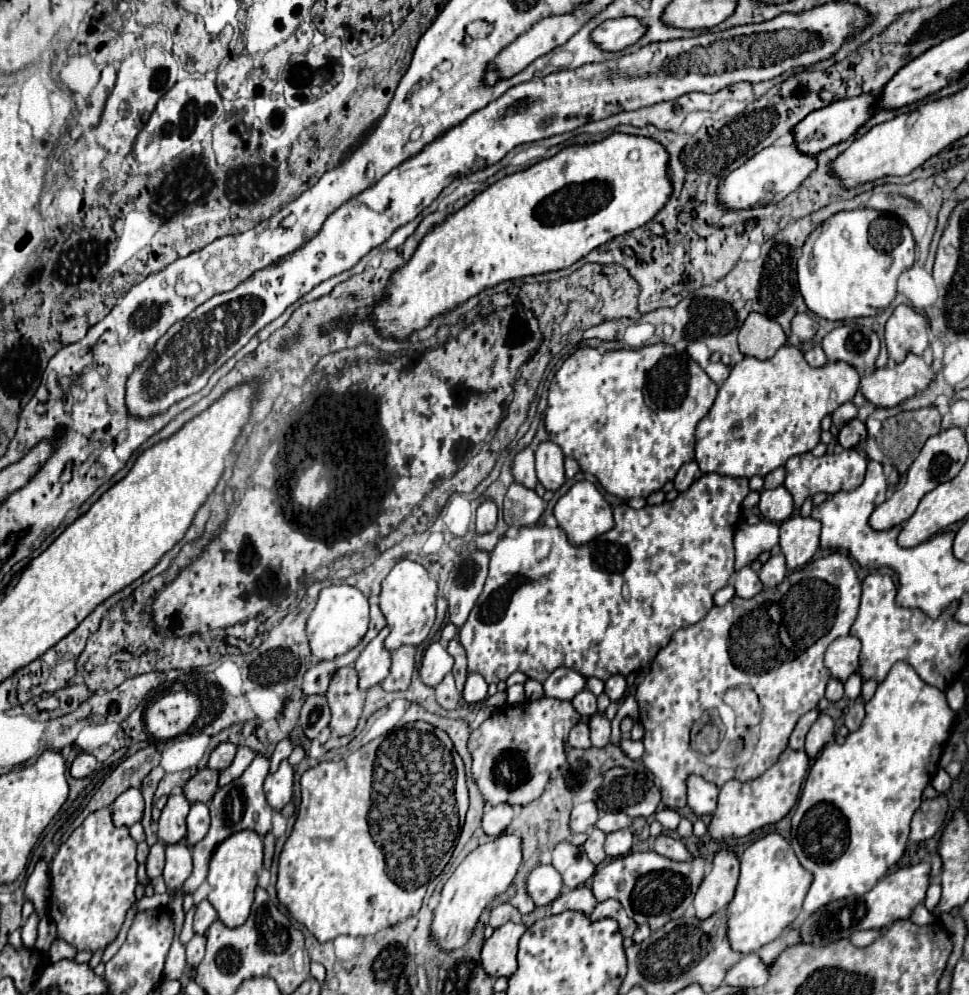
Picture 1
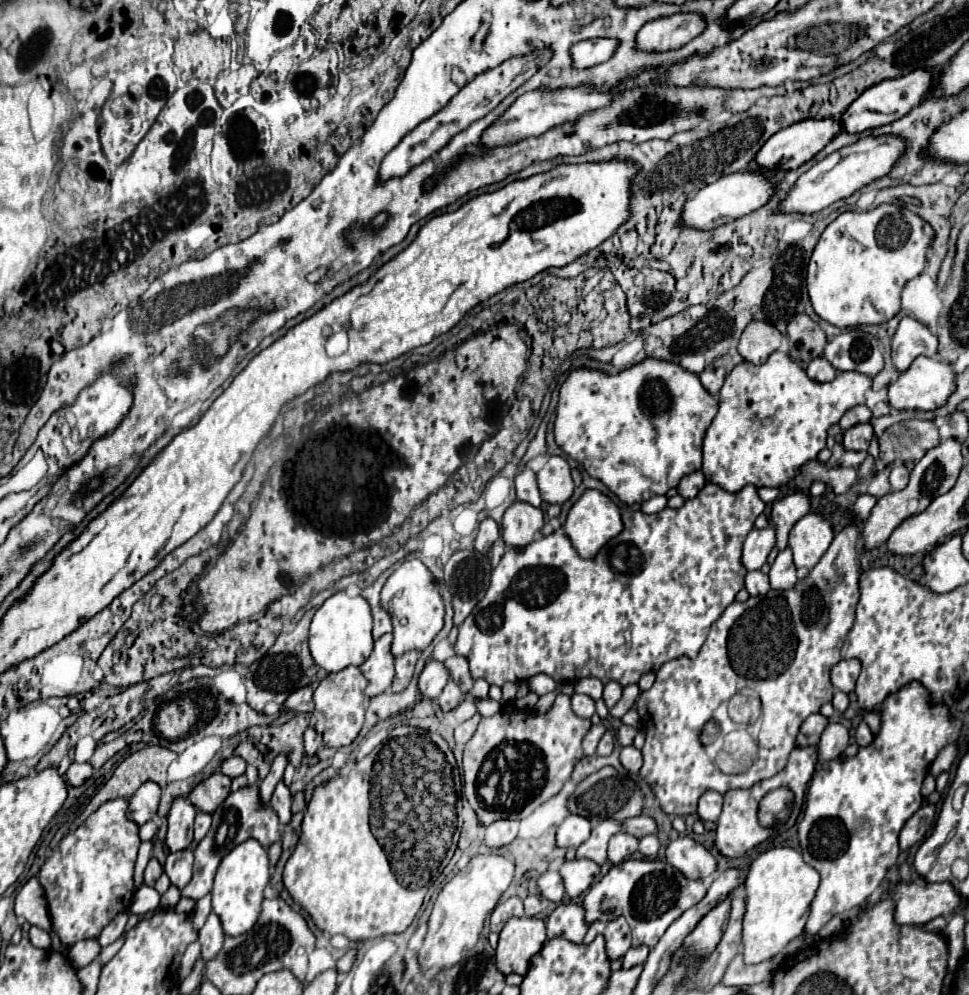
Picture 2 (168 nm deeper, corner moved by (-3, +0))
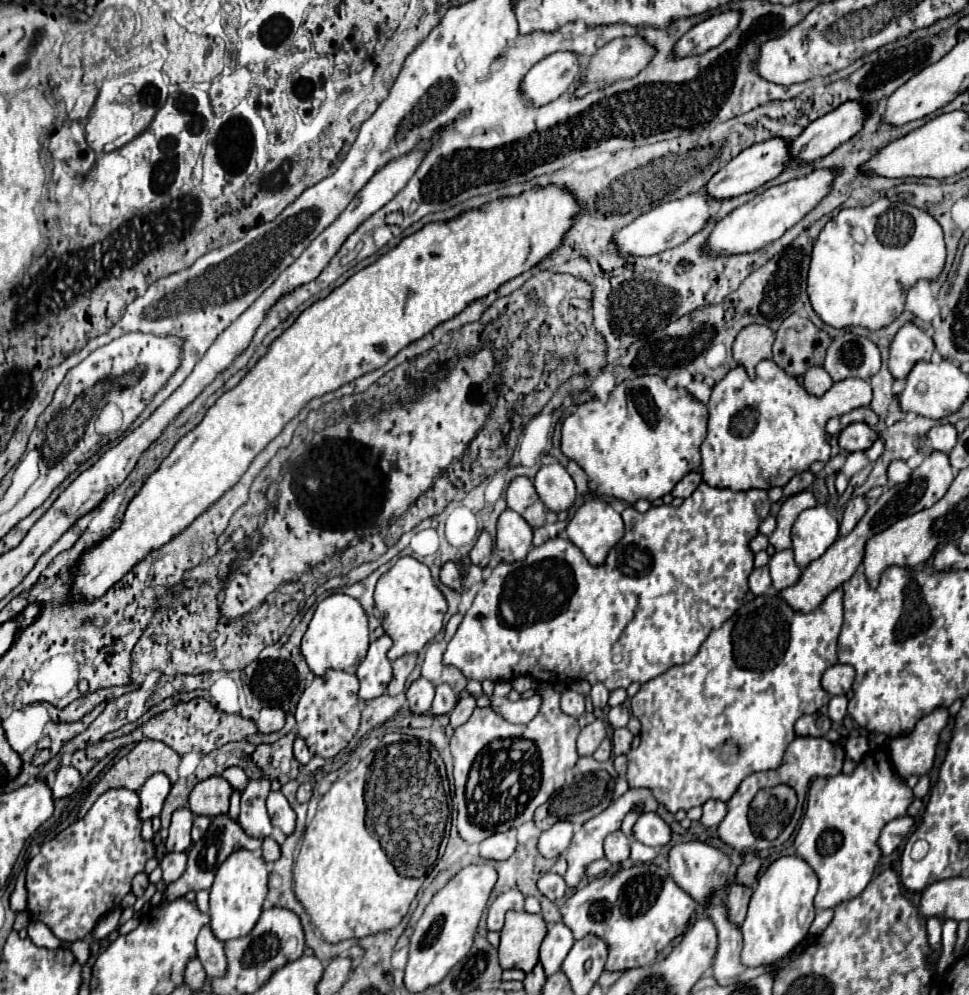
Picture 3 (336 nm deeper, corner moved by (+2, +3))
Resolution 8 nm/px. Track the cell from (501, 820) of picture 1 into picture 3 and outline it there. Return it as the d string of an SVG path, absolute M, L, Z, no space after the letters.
M511 828L509 832L497 832L489 836L489 840L483 840L479 844L479 854L485 860L505 860L515 852L515 846L515 830Z

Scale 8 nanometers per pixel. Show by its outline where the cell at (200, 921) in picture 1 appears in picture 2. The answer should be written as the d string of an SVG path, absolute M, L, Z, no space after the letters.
M210 913L208 921L206 921L206 925L200 929L200 937L198 937L198 941L200 941L200 945L202 945L202 959L204 959L204 961L214 959L214 957L220 953L220 949L222 949L222 945L224 945L224 939L226 939L226 935L224 935L224 931L222 931L220 919L218 919L214 913Z

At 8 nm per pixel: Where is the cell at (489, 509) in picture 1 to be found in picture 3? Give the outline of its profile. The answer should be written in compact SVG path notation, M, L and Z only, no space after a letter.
M483 530L471 550L471 562L485 568L489 564L489 558L491 558L491 548L493 548L493 540L489 536L487 530Z

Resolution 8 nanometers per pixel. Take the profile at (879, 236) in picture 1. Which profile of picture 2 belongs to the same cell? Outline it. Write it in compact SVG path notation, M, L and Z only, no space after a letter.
M890 203L862 213L846 211L838 215L824 229L808 265L808 295L816 315L840 329L856 325L880 325L890 321L900 311L900 293L906 281L918 277L924 271L926 255L934 237L936 233L928 221Z

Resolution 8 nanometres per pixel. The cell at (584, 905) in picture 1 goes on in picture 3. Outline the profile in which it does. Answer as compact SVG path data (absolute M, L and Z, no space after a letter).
M563 920L549 926L547 936L543 938L543 944L541 944L541 964L543 964L547 976L561 970L561 964L563 964L565 956L569 954L573 942L575 942L573 932L569 932L569 928L563 924Z

